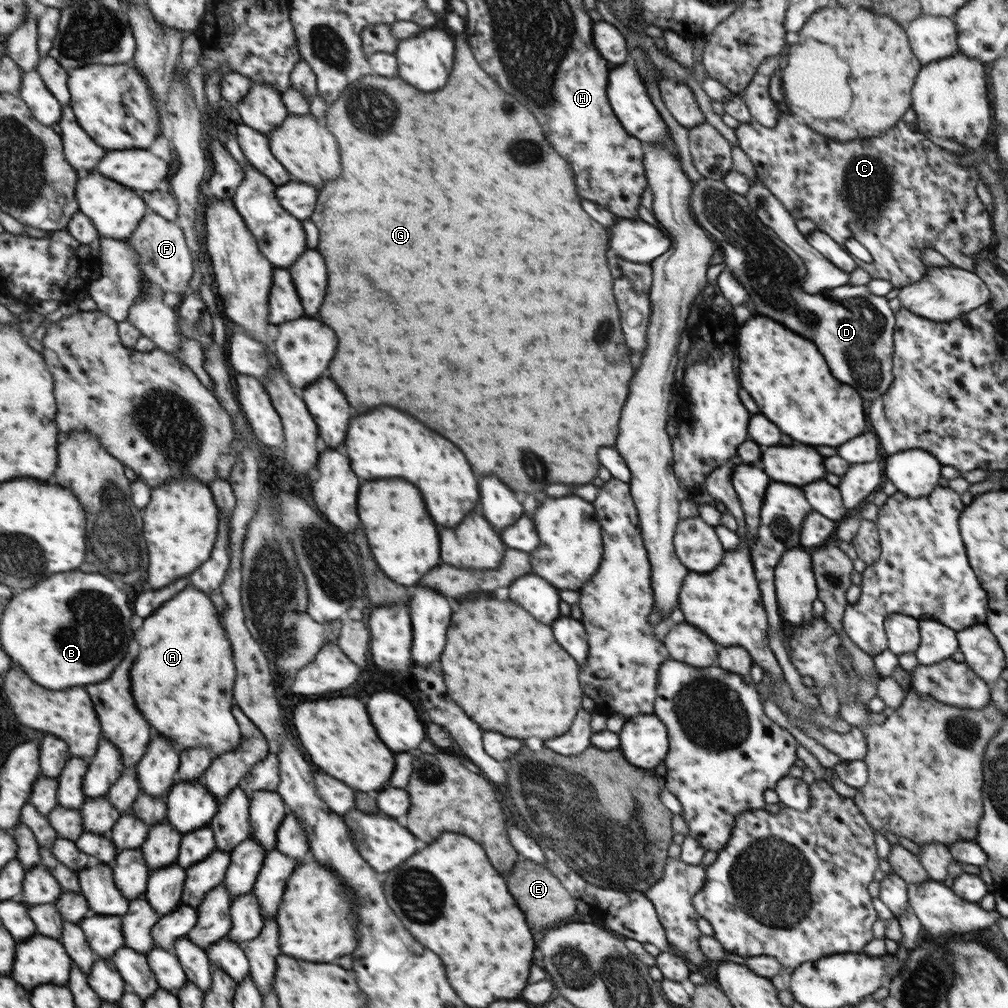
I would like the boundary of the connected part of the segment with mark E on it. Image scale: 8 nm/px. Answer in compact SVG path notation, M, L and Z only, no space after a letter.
M522 858L516 864L516 872L512 872L508 878L508 888L512 896L516 898L518 906L522 908L522 912L526 914L526 920L532 920L532 926L536 930L550 928L550 924L558 924L562 922L562 918L570 918L576 914L575 897L568 892L567 888L564 888L555 873L545 865Z

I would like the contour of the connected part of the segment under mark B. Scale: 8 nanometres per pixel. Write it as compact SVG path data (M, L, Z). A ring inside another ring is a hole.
M74 570L56 574L39 582L34 588L15 595L3 618L3 643L7 651L12 652L16 664L30 672L36 682L52 690L66 690L112 678L114 670L124 662L130 644L136 638L132 620L134 608L130 606L130 598L114 580L106 577L104 572L88 574Z

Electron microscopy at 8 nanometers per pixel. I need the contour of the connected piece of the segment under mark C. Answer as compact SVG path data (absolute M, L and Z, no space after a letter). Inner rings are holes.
M913 110L907 111L898 124L887 130L884 134L875 137L864 137L860 140L848 140L846 142L836 141L826 136L820 136L816 134L814 130L810 130L810 127L806 123L796 120L793 115L782 112L779 116L777 125L774 128L765 127L763 124L754 120L746 123L740 123L739 127L735 129L735 134L738 139L740 148L746 153L746 156L753 162L754 168L757 172L757 180L760 180L767 189L779 199L779 201L787 208L791 215L795 219L809 218L817 222L817 230L825 232L833 238L842 248L846 248L846 240L848 238L854 238L858 240L860 244L866 247L866 250L870 252L872 256L872 262L866 267L866 272L870 274L872 279L888 280L892 283L893 289L902 289L908 287L912 282L919 282L924 277L924 262L920 258L920 250L930 248L930 250L936 250L940 252L948 262L950 266L955 268L967 269L968 272L974 272L976 267L976 256L986 244L990 244L990 238L992 238L992 220L990 220L990 214L986 210L986 206L980 202L978 194L976 194L976 184L980 180L979 172L976 172L976 167L962 166L960 164L960 154L953 153L944 147L933 143L920 130L920 124L917 120L917 112ZM832 172L838 172L842 174L842 178L834 178L834 182L830 180L832 178Z

